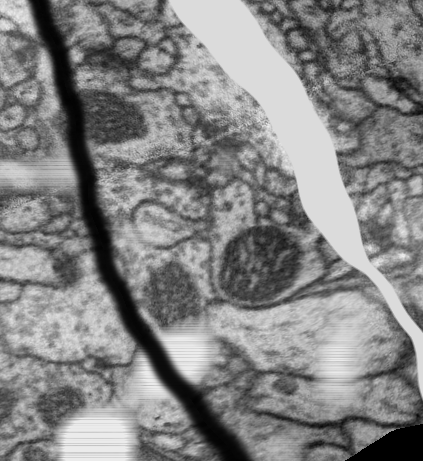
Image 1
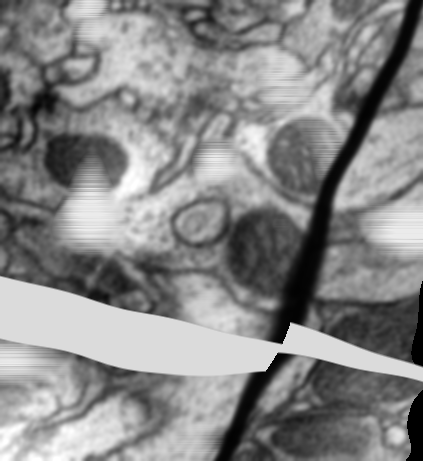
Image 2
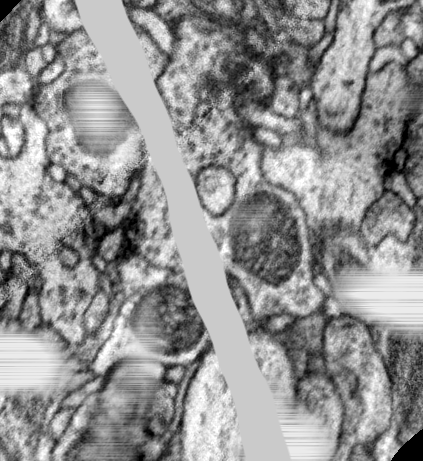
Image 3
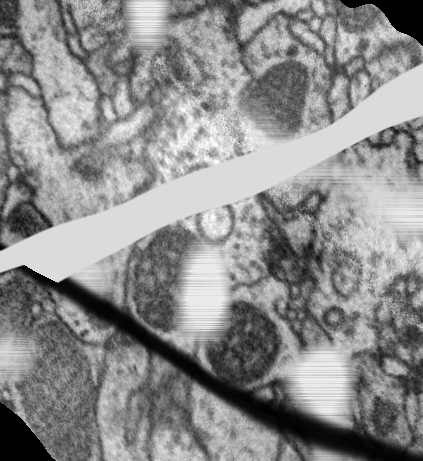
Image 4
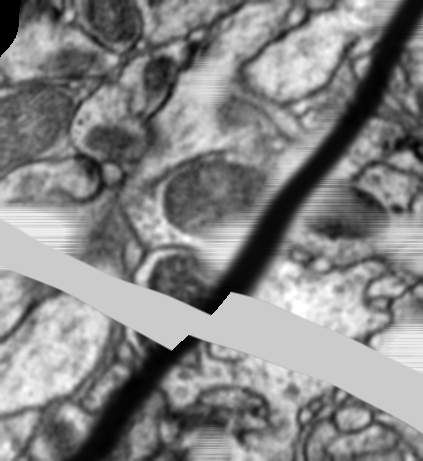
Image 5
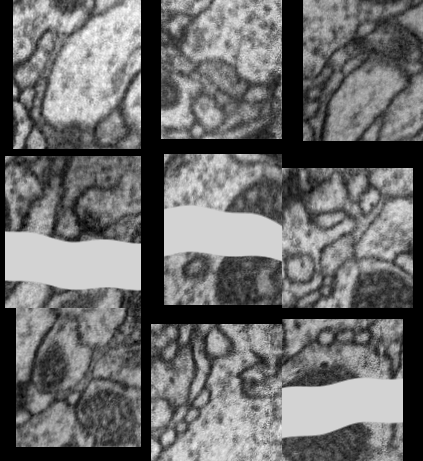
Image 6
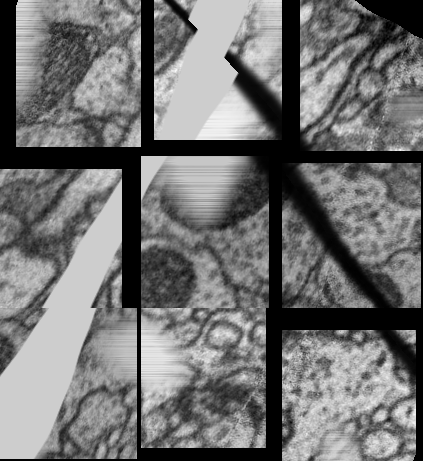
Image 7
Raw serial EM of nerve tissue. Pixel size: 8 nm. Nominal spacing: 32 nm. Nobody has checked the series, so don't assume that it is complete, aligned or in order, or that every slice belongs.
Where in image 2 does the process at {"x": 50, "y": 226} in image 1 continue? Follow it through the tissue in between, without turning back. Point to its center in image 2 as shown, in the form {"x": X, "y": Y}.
{"x": 94, "y": 392}

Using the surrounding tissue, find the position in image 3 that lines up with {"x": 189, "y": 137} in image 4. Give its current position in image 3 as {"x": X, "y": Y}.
{"x": 223, "y": 140}

